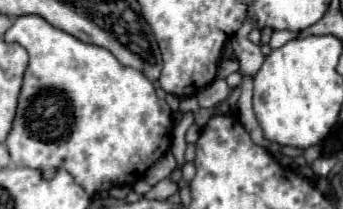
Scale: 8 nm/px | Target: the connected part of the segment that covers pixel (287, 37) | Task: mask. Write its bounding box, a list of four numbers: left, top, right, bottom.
[270,31,298,49]

